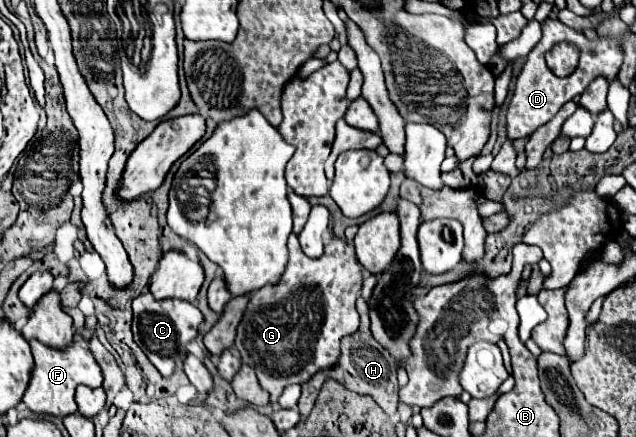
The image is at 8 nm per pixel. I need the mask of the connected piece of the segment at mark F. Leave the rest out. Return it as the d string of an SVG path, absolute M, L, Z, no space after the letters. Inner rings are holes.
M30 341L32 355L34 355L34 373L28 385L28 391L24 395L26 407L36 413L36 415L54 415L54 417L66 417L76 413L76 401L74 401L74 391L78 385L88 385L88 387L100 387L102 385L102 373L92 357L92 353L80 345L70 345L64 351L50 349L42 345L40 341Z

